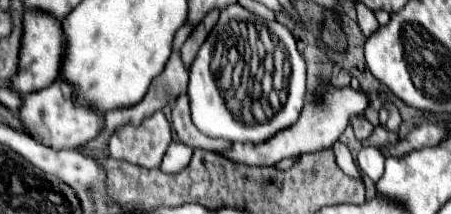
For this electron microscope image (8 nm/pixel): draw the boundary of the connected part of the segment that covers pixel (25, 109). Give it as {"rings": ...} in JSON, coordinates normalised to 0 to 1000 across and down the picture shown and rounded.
{"rings":[[[142,364],[124,374],[98,421],[58,439],[58,477],[40,523],[53,598],[75,654],[106,673],[111,692],[177,692],[208,654],[231,598],[231,542],[208,523],[200,495],[173,495],[164,477],[164,411]]]}

